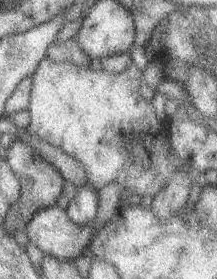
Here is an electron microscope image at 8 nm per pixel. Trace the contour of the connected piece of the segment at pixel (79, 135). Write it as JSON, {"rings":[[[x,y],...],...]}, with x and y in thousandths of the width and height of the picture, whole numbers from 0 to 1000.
{"rings":[[[203,204],[138,280],[138,341],[120,380],[134,444],[115,466],[341,566],[442,688],[507,652],[535,652],[553,681],[576,681],[594,703],[622,699],[641,713],[705,706],[779,652],[825,595],[770,566],[783,509],[756,441],[714,427],[705,384],[641,337],[650,269],[654,258],[604,215],[576,254],[521,265],[475,247],[456,254],[456,244],[355,240],[313,219],[240,222]]]}

